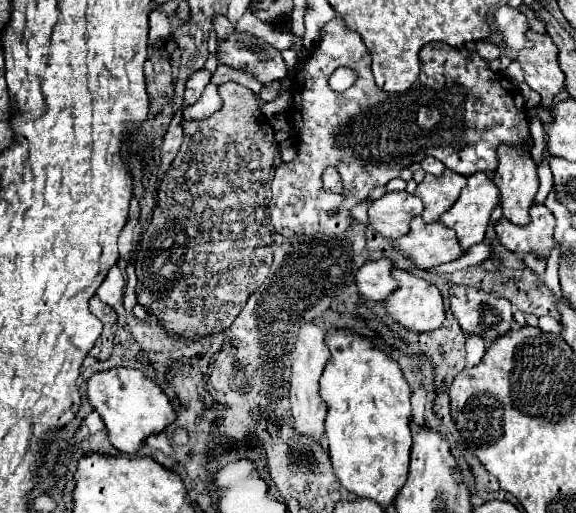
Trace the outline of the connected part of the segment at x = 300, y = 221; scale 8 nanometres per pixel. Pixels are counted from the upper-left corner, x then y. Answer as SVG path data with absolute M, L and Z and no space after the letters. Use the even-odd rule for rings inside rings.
M339 16L333 18L329 24L325 24L321 42L313 48L311 56L303 62L301 70L297 72L297 76L295 76L295 80L293 80L293 106L291 106L291 110L287 112L287 118L289 118L289 124L293 126L293 130L295 130L295 136L299 138L299 156L297 156L293 162L289 162L289 164L283 162L281 166L277 166L275 176L273 176L273 182L271 182L273 198L271 198L271 202L269 202L269 214L271 214L271 224L273 224L273 228L275 228L277 234L287 236L287 238L289 238L289 236L295 236L295 234L327 234L327 236L339 236L339 234L343 234L343 232L349 230L351 224L353 224L353 216L351 216L351 208L353 208L353 206L363 204L363 202L369 198L369 194L371 194L373 188L385 186L391 178L397 178L403 168L409 168L411 164L421 162L421 160L427 158L427 156L433 156L433 158L441 160L449 170L457 170L457 172L463 174L463 176L471 176L471 174L475 174L475 172L493 174L493 172L497 170L497 164L499 164L499 158L497 158L497 146L499 146L499 144L509 144L509 146L523 146L523 144L529 144L531 134L529 134L529 128L527 128L527 112L525 112L523 100L521 100L521 96L519 96L517 92L507 90L507 88L497 80L497 78L503 78L503 76L499 76L497 72L493 72L493 70L489 68L489 62L487 62L487 60L483 60L479 54L475 54L475 52L471 52L471 50L467 50L467 48L457 50L457 48L447 48L447 44L427 44L427 48L423 48L423 52L419 52L419 60L421 60L421 74L419 74L417 82L415 82L407 92L403 92L403 94L389 94L389 92L383 92L383 90L377 88L377 84L375 84L375 80L373 80L373 76L371 76L371 54L367 52L365 44L361 42L361 36L359 36L357 32L349 30L347 24L343 24L343 20L341 20ZM341 66L353 68L353 70L357 72L357 82L353 84L353 88L349 88L349 90L345 90L345 92L333 92L333 90L329 88L329 82L327 82L327 80L329 80L329 76L331 76L337 68L341 68ZM327 166L335 166L335 168L339 170L341 182L343 182L343 194L325 192L325 188L323 188L323 184L321 184L321 174L323 174L323 170L325 170ZM331 208L339 208L339 212L337 212L335 216L329 216L327 212L329 212Z

